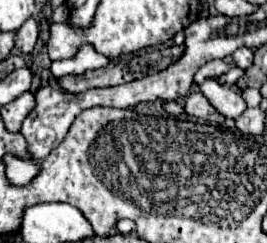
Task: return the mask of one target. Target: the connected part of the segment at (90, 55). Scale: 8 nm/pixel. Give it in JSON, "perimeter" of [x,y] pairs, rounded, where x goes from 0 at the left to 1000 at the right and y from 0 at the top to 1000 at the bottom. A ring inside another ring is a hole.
{"perimeter":[[[307,189],[307,206],[277,239],[195,255],[187,296],[210,329],[225,329],[240,313],[300,313],[330,288],[367,288],[404,263],[412,263],[412,247],[397,230],[375,230],[345,189]]]}

